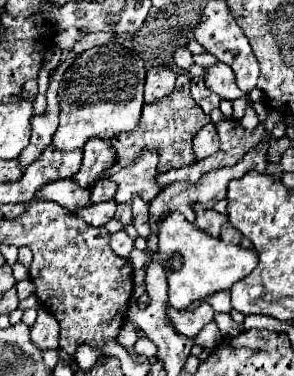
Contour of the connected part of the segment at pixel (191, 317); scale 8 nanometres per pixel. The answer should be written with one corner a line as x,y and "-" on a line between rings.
201,302
197,308
187,310
187,312
179,312
169,304
167,305
167,316
171,318
175,330
183,336
197,336
201,332
201,328
213,320
213,308
207,302

